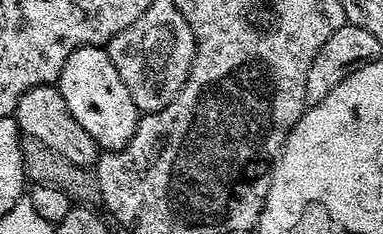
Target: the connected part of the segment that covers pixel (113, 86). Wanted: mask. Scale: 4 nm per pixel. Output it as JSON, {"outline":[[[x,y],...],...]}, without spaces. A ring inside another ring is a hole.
{"outline":[[[83,46],[70,52],[66,64],[62,64],[58,89],[74,120],[94,136],[101,151],[121,150],[130,144],[142,114],[130,100],[130,92],[122,84],[122,76],[118,76],[118,68],[114,68],[105,47]]]}

